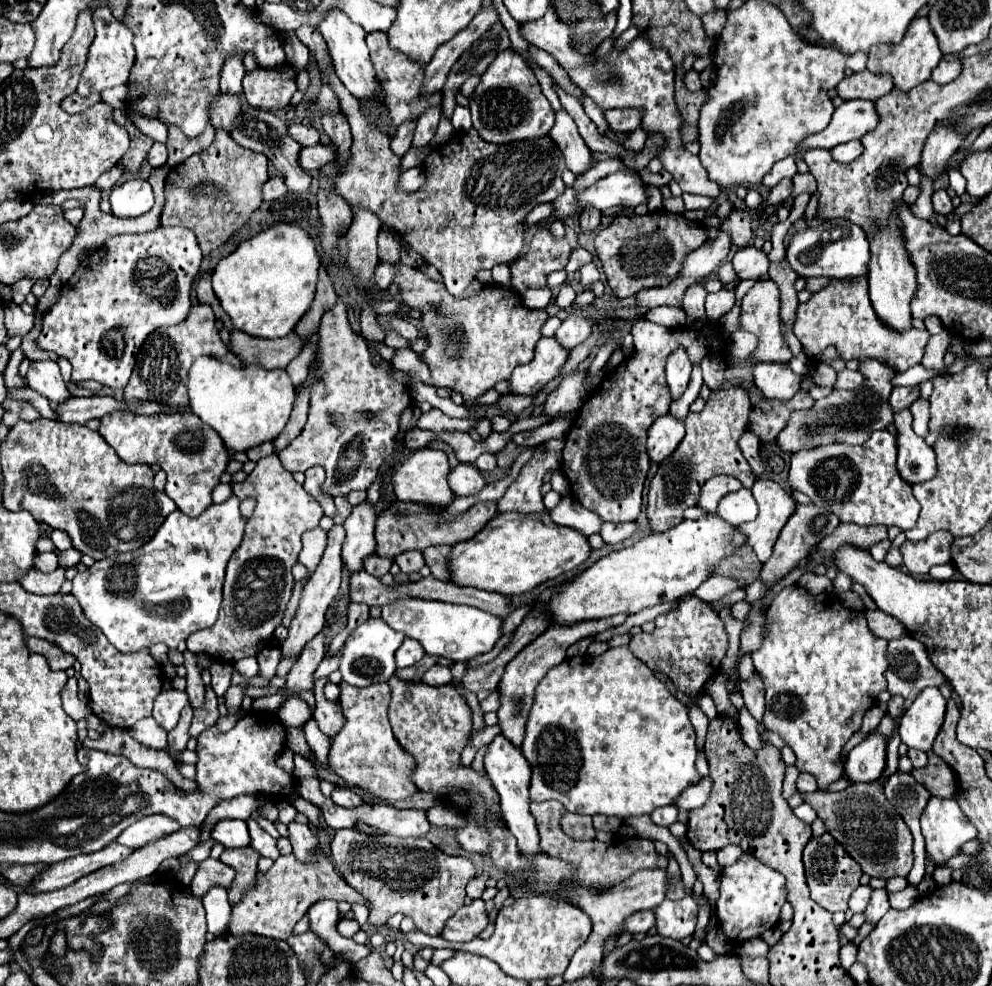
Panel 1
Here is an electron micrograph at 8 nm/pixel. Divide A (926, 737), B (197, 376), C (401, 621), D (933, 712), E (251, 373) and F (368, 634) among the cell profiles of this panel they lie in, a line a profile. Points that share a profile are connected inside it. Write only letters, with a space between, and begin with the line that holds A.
A D
B E
C
F

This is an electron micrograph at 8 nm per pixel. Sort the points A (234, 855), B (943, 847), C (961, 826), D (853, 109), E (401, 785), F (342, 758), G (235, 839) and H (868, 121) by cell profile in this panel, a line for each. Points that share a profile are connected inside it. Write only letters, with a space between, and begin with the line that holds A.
A
B C
D H
E F
G

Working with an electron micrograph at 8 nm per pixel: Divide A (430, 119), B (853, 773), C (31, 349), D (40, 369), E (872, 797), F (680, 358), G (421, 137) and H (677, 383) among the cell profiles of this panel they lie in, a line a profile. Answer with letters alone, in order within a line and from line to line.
A G
B
C
D
E
F H

